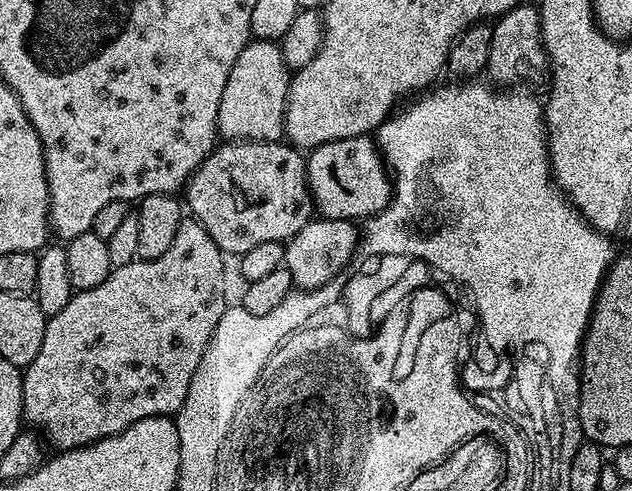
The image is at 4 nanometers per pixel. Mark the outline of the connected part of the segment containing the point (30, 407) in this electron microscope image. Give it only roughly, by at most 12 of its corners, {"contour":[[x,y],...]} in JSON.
{"contour":[[182,218],[48,316],[24,422],[58,452],[176,416],[226,256]]}

